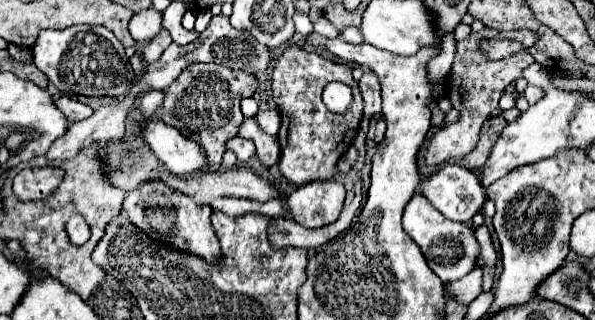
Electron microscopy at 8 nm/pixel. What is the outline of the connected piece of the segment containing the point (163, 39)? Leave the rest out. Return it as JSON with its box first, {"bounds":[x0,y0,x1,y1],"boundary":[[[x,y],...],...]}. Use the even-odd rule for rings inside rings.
{"bounds":[142,28,172,62],"boundary":[[[162,28],[158,36],[154,36],[152,40],[146,42],[146,46],[144,46],[144,50],[142,50],[142,58],[144,58],[146,62],[154,62],[154,60],[158,60],[160,52],[164,52],[164,48],[170,46],[170,44],[172,44],[172,38],[170,38],[168,30]]]}

